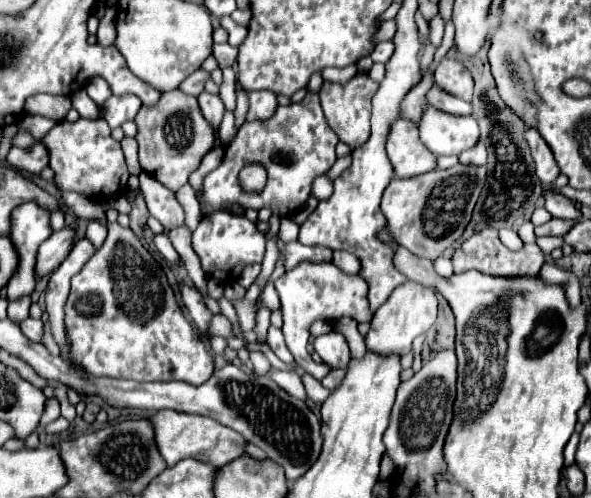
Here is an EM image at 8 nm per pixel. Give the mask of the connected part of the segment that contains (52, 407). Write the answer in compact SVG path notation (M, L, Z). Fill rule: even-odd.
M51 399L51 401L47 403L47 407L45 407L43 417L41 417L41 429L45 429L49 423L53 423L59 415L61 415L61 413L59 413L59 401L57 401L57 399Z

